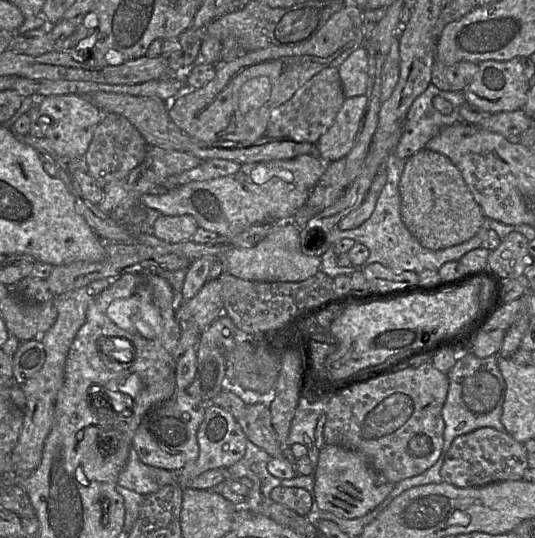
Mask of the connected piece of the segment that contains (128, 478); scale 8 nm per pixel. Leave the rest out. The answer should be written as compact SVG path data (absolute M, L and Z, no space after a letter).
M132 447L127 463L119 474L118 485L145 496L175 484L175 473L144 464Z

